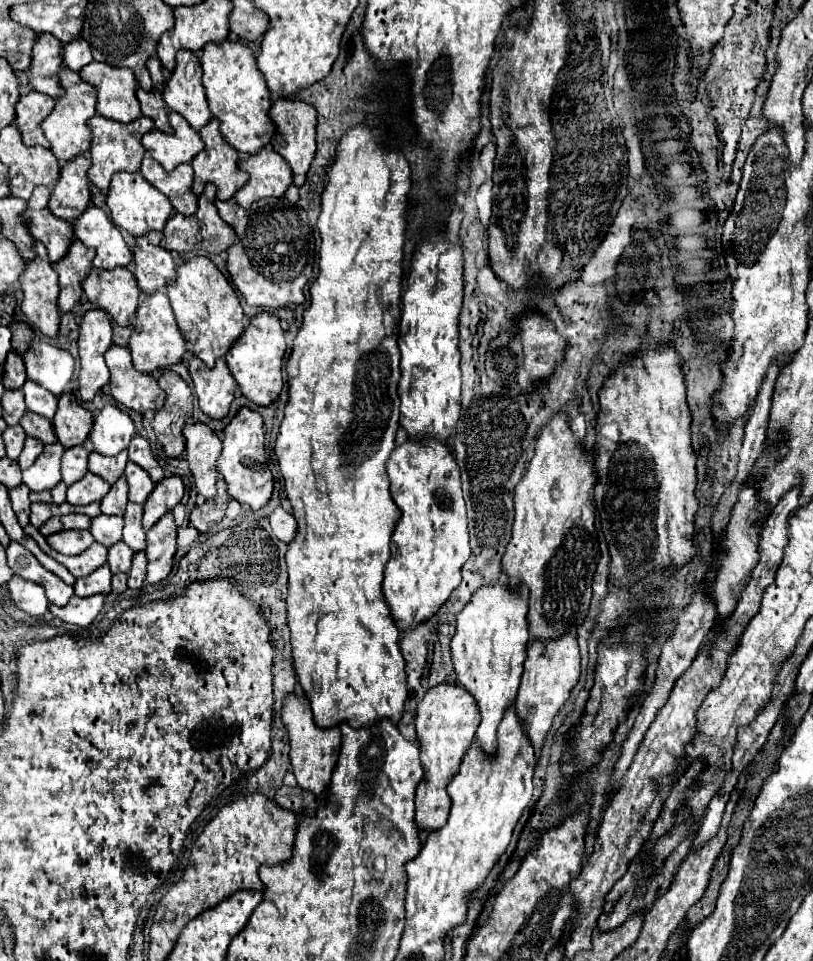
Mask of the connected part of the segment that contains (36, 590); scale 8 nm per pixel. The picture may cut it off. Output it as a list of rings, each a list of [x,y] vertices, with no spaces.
[[[14,575],[14,577],[8,581],[8,589],[10,589],[12,601],[14,601],[22,611],[26,611],[28,615],[42,617],[42,615],[48,613],[50,601],[48,601],[48,597],[46,597],[42,585],[34,583],[34,581],[28,581],[28,579],[22,579],[20,575]]]

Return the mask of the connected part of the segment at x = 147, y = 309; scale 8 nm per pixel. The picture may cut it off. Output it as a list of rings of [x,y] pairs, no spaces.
[[[156,291],[154,295],[144,297],[144,301],[138,305],[136,317],[134,317],[134,331],[130,335],[128,349],[132,353],[134,367],[140,373],[152,373],[160,367],[170,367],[182,359],[186,347],[184,347],[184,339],[178,331],[178,325],[174,321],[172,307],[170,307],[166,293]]]

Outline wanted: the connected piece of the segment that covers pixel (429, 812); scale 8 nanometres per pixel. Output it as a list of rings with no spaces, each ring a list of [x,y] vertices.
[[[442,683],[438,687],[432,687],[430,691],[426,691],[424,699],[418,703],[418,713],[416,713],[416,737],[420,741],[420,761],[424,767],[424,779],[416,789],[416,825],[420,831],[436,831],[440,827],[444,827],[446,819],[448,819],[448,809],[450,809],[450,797],[446,793],[448,783],[454,779],[454,775],[460,769],[460,763],[468,751],[468,747],[474,741],[474,733],[478,727],[480,719],[478,719],[478,707],[474,707],[474,699],[470,699],[466,695],[466,691],[462,691],[462,687],[454,685],[454,683]]]

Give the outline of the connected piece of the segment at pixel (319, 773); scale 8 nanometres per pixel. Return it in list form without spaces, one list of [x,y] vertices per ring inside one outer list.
[[[294,691],[292,695],[286,695],[286,699],[282,701],[282,721],[288,729],[290,763],[292,763],[292,771],[296,775],[298,785],[308,787],[308,791],[312,791],[314,795],[320,795],[322,787],[330,785],[328,781],[330,781],[334,763],[338,759],[340,729],[338,727],[330,727],[330,729],[318,727],[314,723],[314,717],[312,717],[310,703],[308,703],[306,695],[302,695],[300,691]]]

